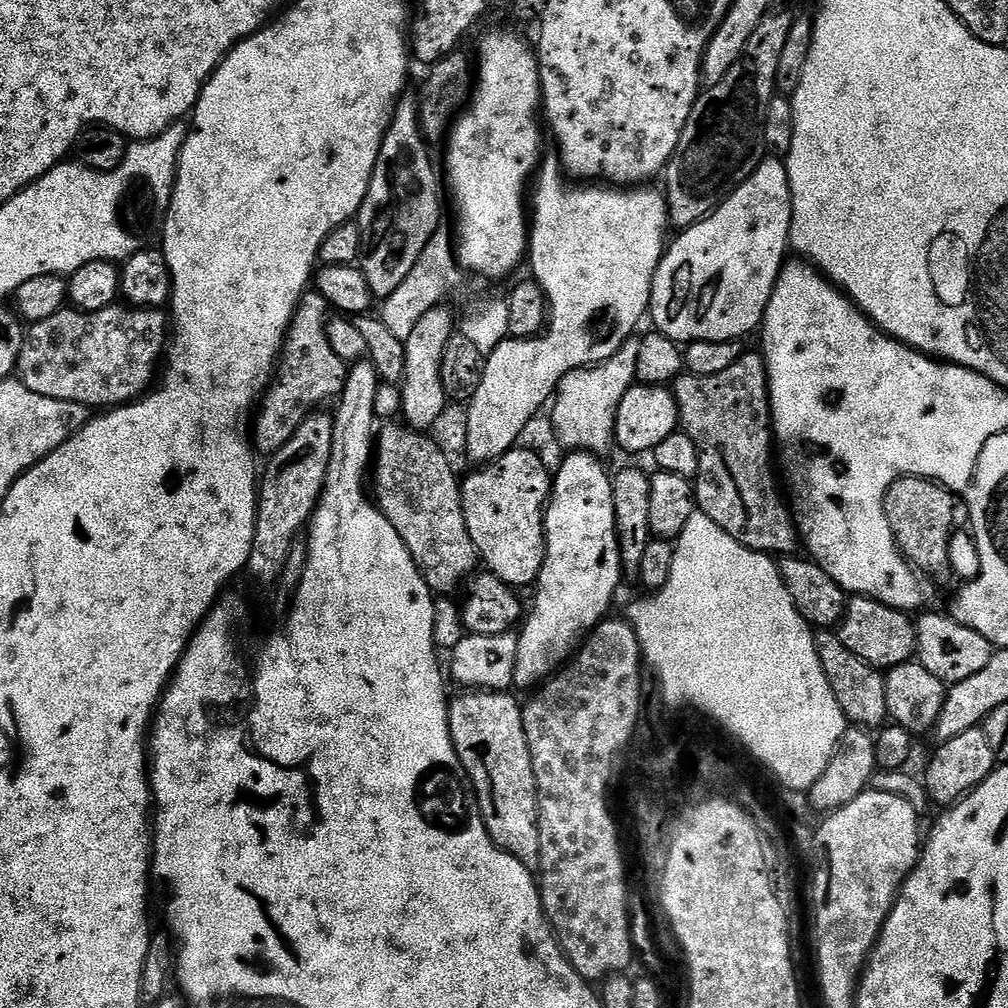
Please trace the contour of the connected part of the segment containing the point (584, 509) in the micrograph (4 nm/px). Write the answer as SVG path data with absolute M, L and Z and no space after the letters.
M569 451L552 476L552 494L544 509L544 541L546 554L540 578L534 585L536 597L532 613L527 613L518 632L518 658L514 662L513 685L518 689L535 689L545 683L579 649L588 633L609 615L608 607L620 588L622 565L618 550L618 534L614 522L612 476L604 469L599 455L587 451Z

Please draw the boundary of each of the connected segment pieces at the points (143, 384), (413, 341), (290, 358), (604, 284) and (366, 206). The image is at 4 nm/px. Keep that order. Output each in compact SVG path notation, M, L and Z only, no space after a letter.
M65 306L58 314L31 325L25 331L22 354L16 363L18 378L27 388L34 390L34 394L58 398L62 402L78 402L90 410L107 410L140 399L153 387L152 375L155 372L157 375L158 365L166 352L170 320L158 308L120 307L79 312L74 307Z
M441 306L422 314L418 318L418 326L410 333L410 338L404 341L405 346L405 372L400 393L402 394L402 420L409 428L417 430L430 430L435 419L442 414L446 405L444 387L442 386L442 354L454 334L454 320L448 306Z
M305 291L292 315L292 324L284 338L284 350L272 382L254 412L254 448L257 453L265 452L265 457L270 458L282 450L282 446L294 438L294 430L302 426L305 416L311 416L324 405L322 403L335 401L344 389L349 367L330 349L327 330L329 319L330 306L326 298L322 298L318 291Z
M545 159L539 165L538 175L534 180L534 187L530 192L530 231L528 234L528 251L526 253L527 263L532 263L531 279L540 285L544 292L546 301L546 331L539 336L527 338L507 338L489 354L484 361L484 373L482 382L478 382L478 390L467 401L469 412L469 425L467 427L465 453L467 459L473 460L473 465L483 466L491 464L502 454L506 454L510 449L517 447L521 443L520 435L524 432L524 427L535 418L540 412L540 407L546 405L555 397L557 388L566 373L575 368L586 368L589 365L601 364L608 360L626 341L634 336L636 327L640 324L640 319L645 319L652 303L652 279L656 273L656 268L660 264L660 258L666 251L666 239L664 240L664 228L669 227L668 222L668 202L664 198L663 191L656 192L652 186L577 186L566 179L565 173L560 167L559 159Z
M405 94L401 96L399 104L396 105L396 113L392 116L390 126L386 130L386 134L382 138L382 146L378 150L378 162L374 166L374 174L370 178L370 186L366 198L362 202L358 213L358 223L362 230L362 250L360 251L360 261L358 267L360 273L366 278L368 288L371 290L373 297L383 298L394 294L394 290L398 290L398 286L402 286L402 282L406 278L406 274L410 274L410 270L414 270L414 262L418 262L418 258L426 242L430 242L430 238L436 233L436 229L441 227L440 220L440 184L442 188L442 180L436 177L436 168L432 165L432 160L428 157L429 147L426 145L423 133L420 131L420 110L415 99L410 98L411 95Z

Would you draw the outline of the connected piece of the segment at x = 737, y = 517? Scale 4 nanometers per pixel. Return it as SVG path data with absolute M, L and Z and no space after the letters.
M745 351L744 355L740 357L740 360L734 362L734 366L728 367L727 370L721 370L719 374L706 374L705 376L681 374L675 377L674 391L676 393L676 401L680 407L680 428L692 439L694 446L700 451L700 457L698 458L698 470L700 472L694 481L697 509L708 515L715 524L722 526L722 530L726 530L726 534L730 534L730 538L734 538L739 544L746 546L750 550L775 554L780 558L795 553L802 544L800 533L796 530L796 522L789 505L786 503L786 500L780 497L780 492L776 489L776 472L772 469L772 460L774 464L772 405L768 403L768 368L764 365L763 355L759 351Z

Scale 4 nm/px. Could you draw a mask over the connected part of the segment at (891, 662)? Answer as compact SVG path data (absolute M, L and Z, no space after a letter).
M852 596L838 625L842 646L870 666L887 670L909 663L916 656L916 625L913 617L899 608L891 608L869 596Z

